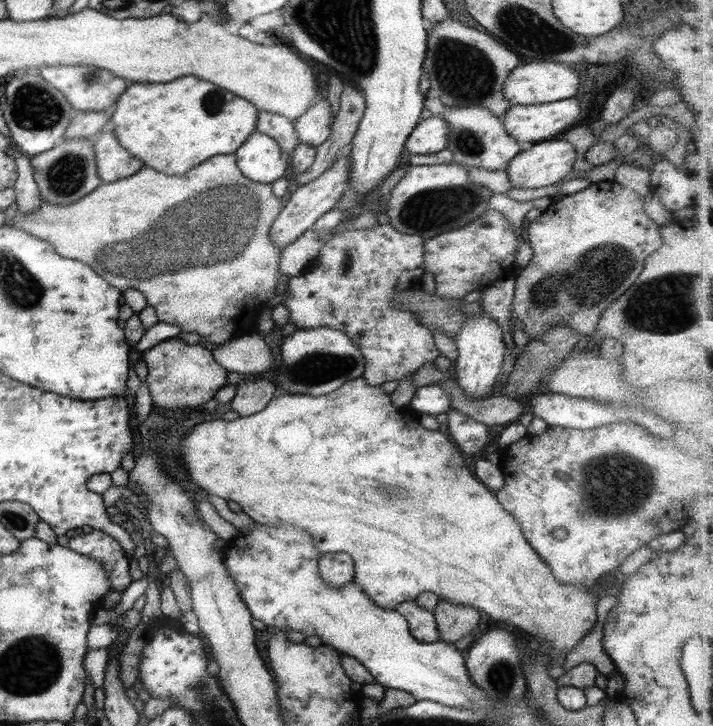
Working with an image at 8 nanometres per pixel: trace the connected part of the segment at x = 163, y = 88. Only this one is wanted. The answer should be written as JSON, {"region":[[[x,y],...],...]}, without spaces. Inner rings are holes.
{"region":[[[184,76],[162,84],[132,84],[118,97],[112,114],[114,133],[122,148],[145,166],[168,176],[182,176],[218,155],[235,154],[255,131],[259,110],[245,98]]]}

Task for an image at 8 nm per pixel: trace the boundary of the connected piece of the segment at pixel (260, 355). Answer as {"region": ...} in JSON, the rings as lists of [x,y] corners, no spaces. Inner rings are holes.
{"region":[[[257,331],[227,342],[211,353],[220,366],[238,374],[262,375],[273,362],[270,347]]]}

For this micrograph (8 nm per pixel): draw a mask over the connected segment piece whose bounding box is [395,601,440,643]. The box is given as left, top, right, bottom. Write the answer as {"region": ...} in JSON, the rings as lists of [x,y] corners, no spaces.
{"region":[[[415,601],[402,602],[395,608],[402,614],[409,625],[409,632],[420,643],[434,643],[440,641],[440,633],[434,613],[424,610]]]}

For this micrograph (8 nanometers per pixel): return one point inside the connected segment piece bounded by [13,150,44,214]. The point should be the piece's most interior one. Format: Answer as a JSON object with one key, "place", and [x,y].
{"place":[28,199]}

